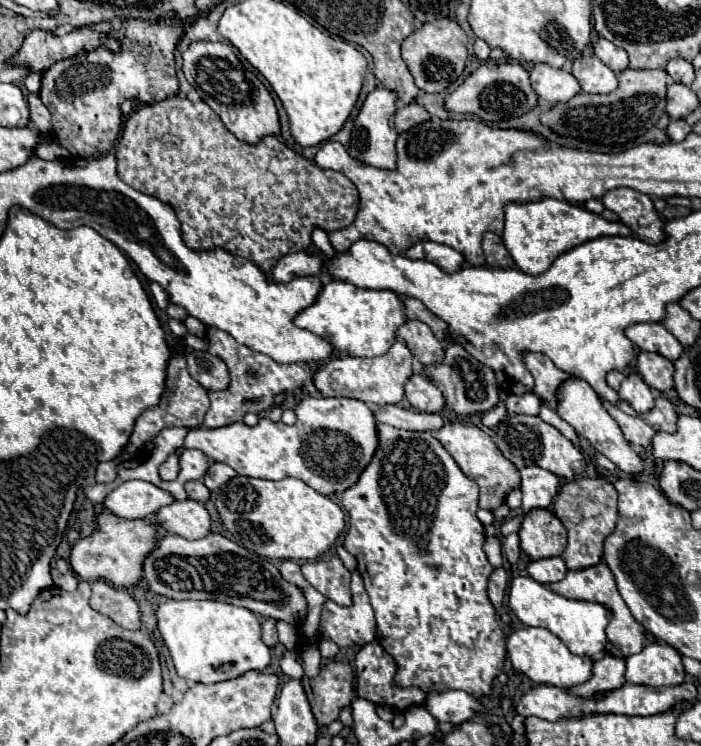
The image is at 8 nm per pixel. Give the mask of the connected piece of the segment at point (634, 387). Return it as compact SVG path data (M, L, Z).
M627 375L621 383L621 389L619 389L619 395L623 401L627 401L639 415L653 409L655 405L655 397L653 397L653 391L651 387L637 375Z

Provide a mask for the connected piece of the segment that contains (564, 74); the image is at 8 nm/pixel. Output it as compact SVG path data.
M545 63L533 65L531 85L541 99L553 105L565 103L577 93L581 93L581 85L577 85L577 79L569 71L553 69L551 65L545 65Z

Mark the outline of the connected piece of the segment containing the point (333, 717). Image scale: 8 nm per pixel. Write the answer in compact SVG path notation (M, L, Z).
M329 661L317 677L303 677L303 687L319 727L337 721L339 711L351 703L353 671L347 663Z

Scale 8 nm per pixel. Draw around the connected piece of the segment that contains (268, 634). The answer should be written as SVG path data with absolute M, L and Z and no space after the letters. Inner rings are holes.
M265 619L261 623L261 627L263 627L263 643L267 647L275 647L275 643L279 641L277 639L277 629L275 629L275 621L273 619Z

